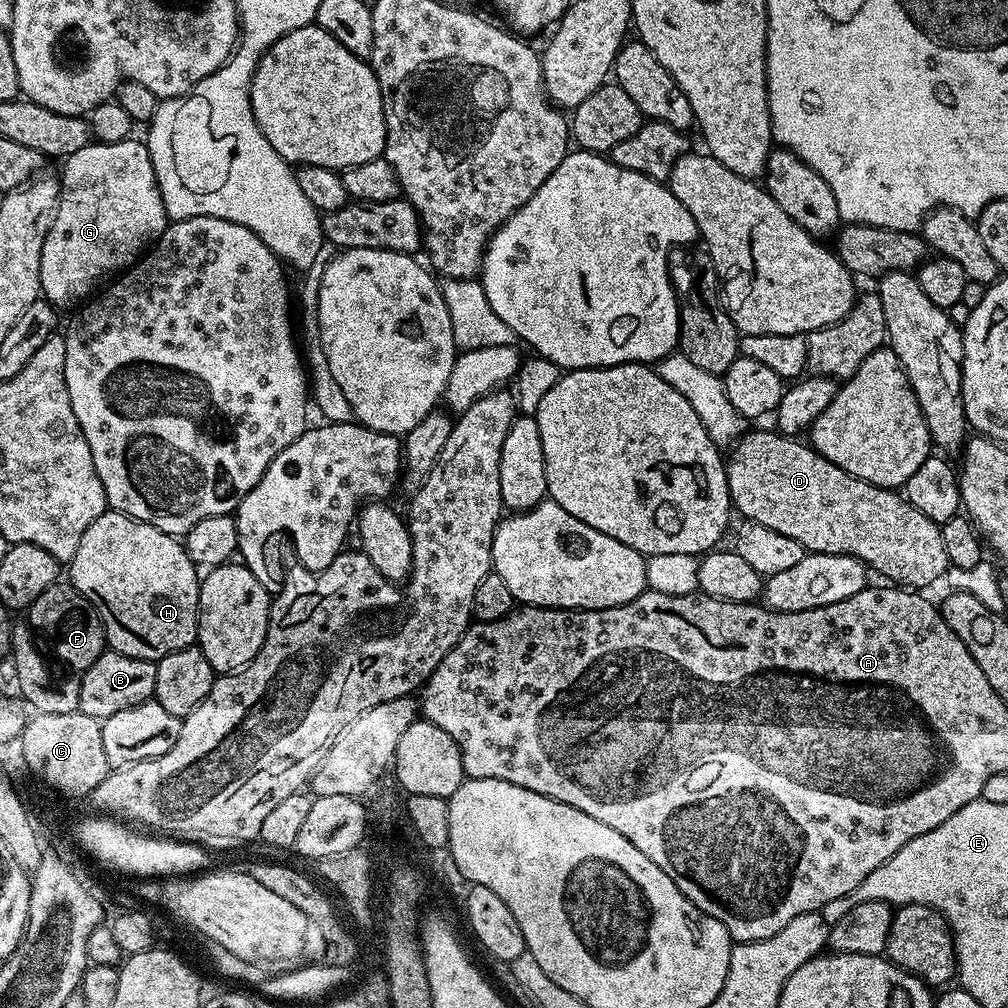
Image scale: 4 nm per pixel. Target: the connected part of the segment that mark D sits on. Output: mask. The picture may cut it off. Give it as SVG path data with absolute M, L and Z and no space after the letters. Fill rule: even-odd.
M745 431L739 440L735 441L732 453L727 453L726 467L728 470L728 492L732 496L732 507L737 513L744 515L745 521L753 524L761 524L770 530L778 530L778 534L786 534L786 538L794 538L794 542L798 542L804 547L805 553L821 552L822 554L842 554L843 556L853 556L858 558L873 573L876 572L880 576L885 576L885 581L891 582L896 586L903 586L909 590L928 590L932 583L939 578L940 575L949 571L950 565L946 558L946 545L942 542L942 530L940 525L935 524L930 518L926 518L926 514L922 514L922 510L918 510L911 504L899 491L891 488L879 488L865 480L854 478L850 474L846 474L846 470L842 470L838 466L834 466L824 456L816 453L815 448L802 442L803 439L785 436L779 431L772 432L752 432Z

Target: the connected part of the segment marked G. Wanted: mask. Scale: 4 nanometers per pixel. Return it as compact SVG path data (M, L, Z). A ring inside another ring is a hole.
M136 139L109 144L90 142L78 150L78 154L70 154L63 161L64 173L58 176L60 201L54 222L46 234L40 259L40 290L43 299L57 309L63 310L71 304L79 305L87 301L97 291L96 283L103 276L111 277L135 264L145 249L159 240L170 223L162 194L158 190L147 143L143 139Z

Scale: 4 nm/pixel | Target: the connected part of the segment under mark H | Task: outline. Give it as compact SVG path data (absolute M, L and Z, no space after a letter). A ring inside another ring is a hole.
M105 510L82 534L70 568L70 582L96 608L104 624L104 639L111 651L155 662L166 654L191 648L197 643L202 576L196 564L190 562L183 543L177 537L133 516Z

